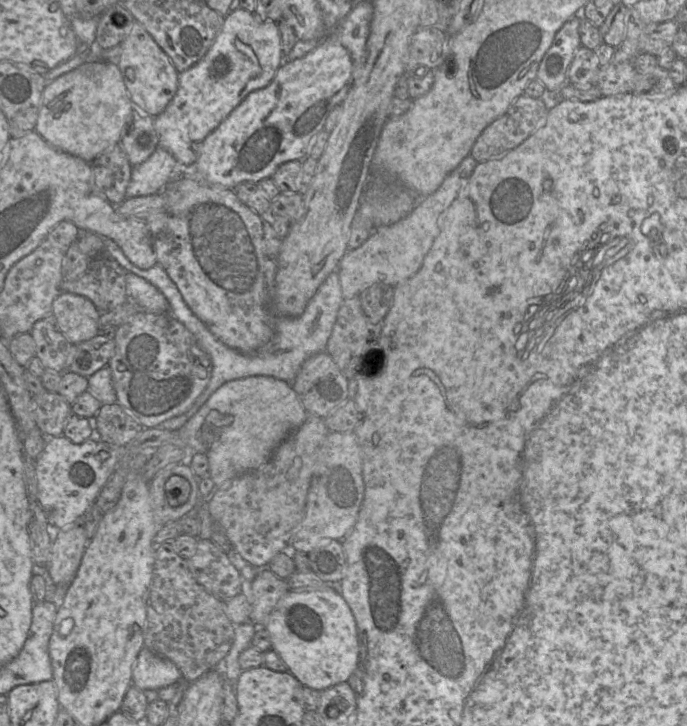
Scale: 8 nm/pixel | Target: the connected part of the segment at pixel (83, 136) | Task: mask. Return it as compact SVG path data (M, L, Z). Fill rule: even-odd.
M89 62L47 82L35 132L51 146L90 163L120 144L122 130L133 108L117 64Z

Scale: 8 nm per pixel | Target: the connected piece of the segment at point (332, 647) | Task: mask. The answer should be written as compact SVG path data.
M289 590L269 614L265 629L270 635L272 649L288 667L288 672L310 689L322 691L339 683L349 682L362 658L362 643L354 615L338 590Z

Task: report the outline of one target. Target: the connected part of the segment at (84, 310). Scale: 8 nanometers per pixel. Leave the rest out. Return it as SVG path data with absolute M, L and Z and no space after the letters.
M60 292L52 303L51 314L60 332L72 344L88 341L99 333L101 313L83 296Z

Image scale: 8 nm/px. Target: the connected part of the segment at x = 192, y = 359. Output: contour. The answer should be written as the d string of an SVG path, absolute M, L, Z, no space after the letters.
M139 311L125 324L117 327L115 352L108 363L117 403L144 428L158 427L162 422L184 414L207 387L211 374L210 356L198 345L195 337L172 314Z

